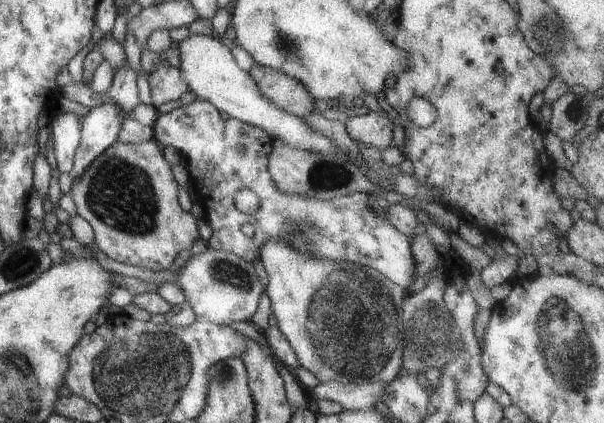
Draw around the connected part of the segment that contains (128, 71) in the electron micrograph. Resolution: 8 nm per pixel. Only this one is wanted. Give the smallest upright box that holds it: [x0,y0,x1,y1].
[107,62,140,119]

